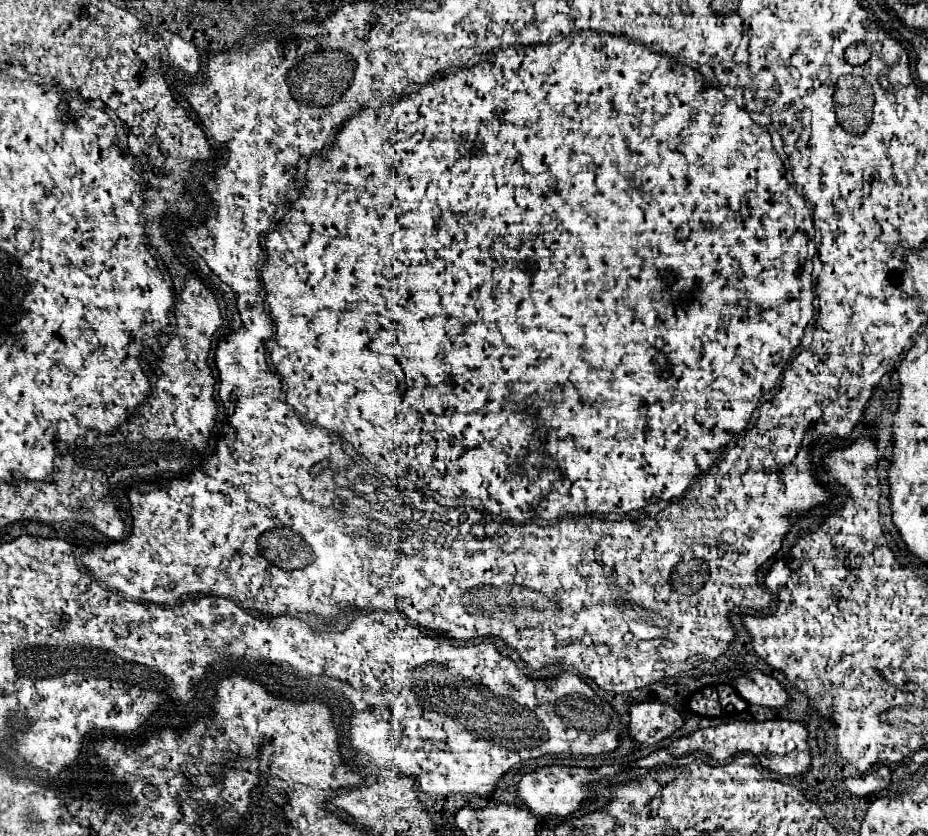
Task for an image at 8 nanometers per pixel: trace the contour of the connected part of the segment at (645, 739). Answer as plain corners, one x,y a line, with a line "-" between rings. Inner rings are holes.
635,703
629,707
629,737
637,745
655,745
683,725
681,713
663,703

